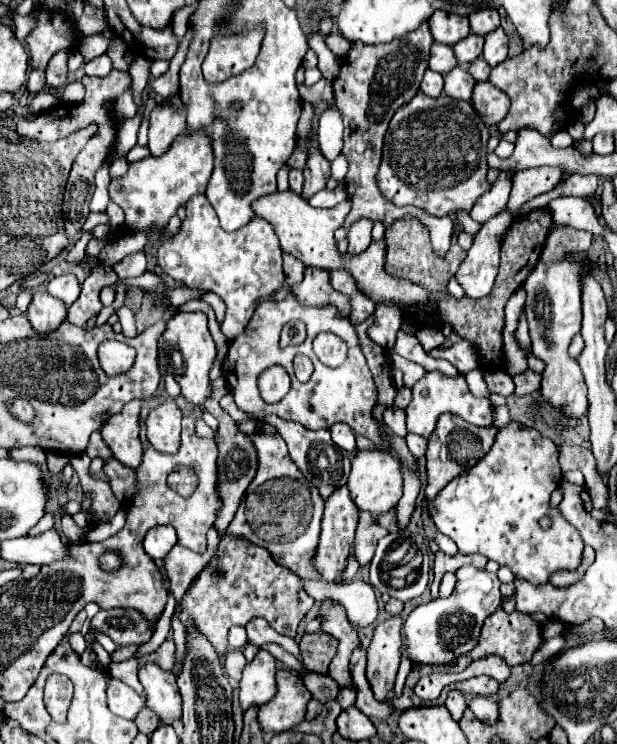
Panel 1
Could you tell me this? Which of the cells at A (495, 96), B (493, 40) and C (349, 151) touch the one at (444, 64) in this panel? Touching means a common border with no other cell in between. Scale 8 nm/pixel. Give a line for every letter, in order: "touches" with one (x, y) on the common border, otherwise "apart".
A: apart
B: apart
C: touches (429, 55)

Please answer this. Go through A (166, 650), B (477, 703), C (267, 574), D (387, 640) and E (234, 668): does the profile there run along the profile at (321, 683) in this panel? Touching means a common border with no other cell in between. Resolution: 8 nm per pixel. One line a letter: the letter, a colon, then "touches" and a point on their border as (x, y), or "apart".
A: apart
B: apart
C: apart
D: apart
E: apart

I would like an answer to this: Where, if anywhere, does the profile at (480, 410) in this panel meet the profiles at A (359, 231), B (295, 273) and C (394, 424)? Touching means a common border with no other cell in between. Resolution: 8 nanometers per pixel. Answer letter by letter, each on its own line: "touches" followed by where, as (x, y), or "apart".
A: apart
B: apart
C: touches (405, 422)

